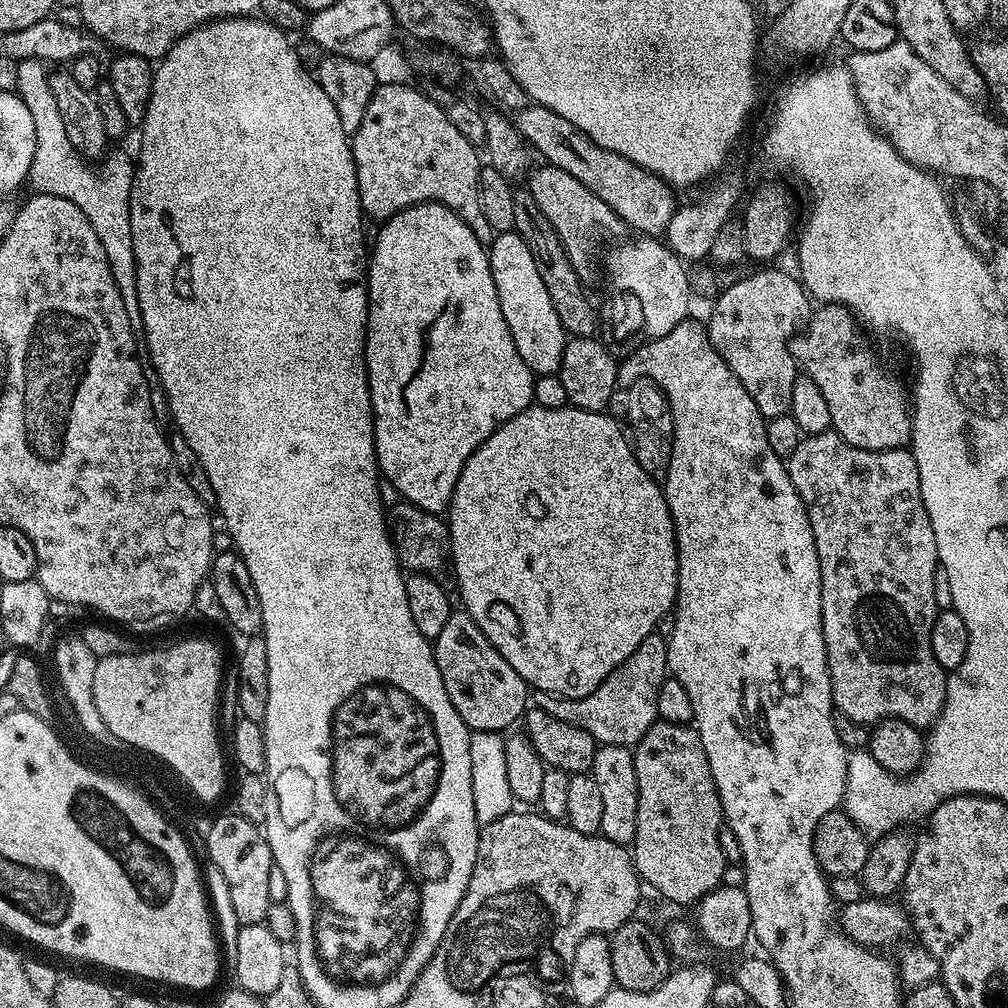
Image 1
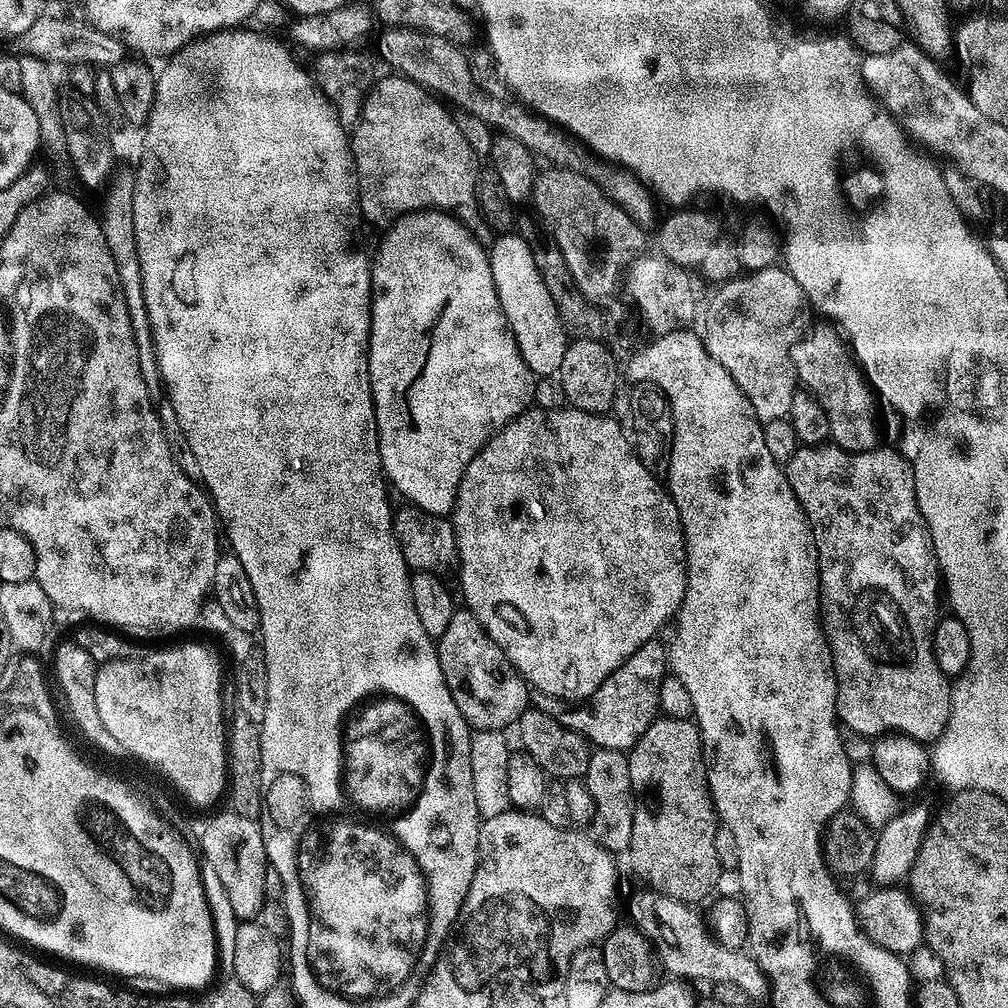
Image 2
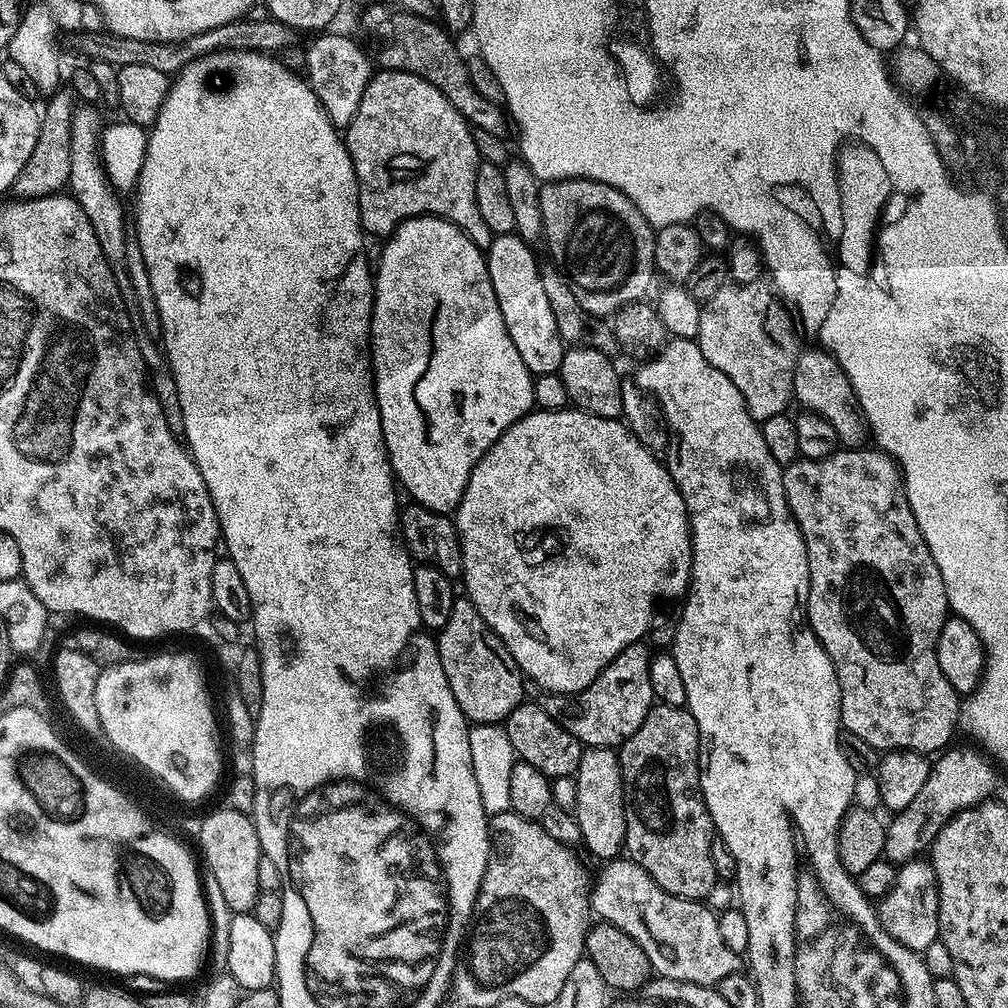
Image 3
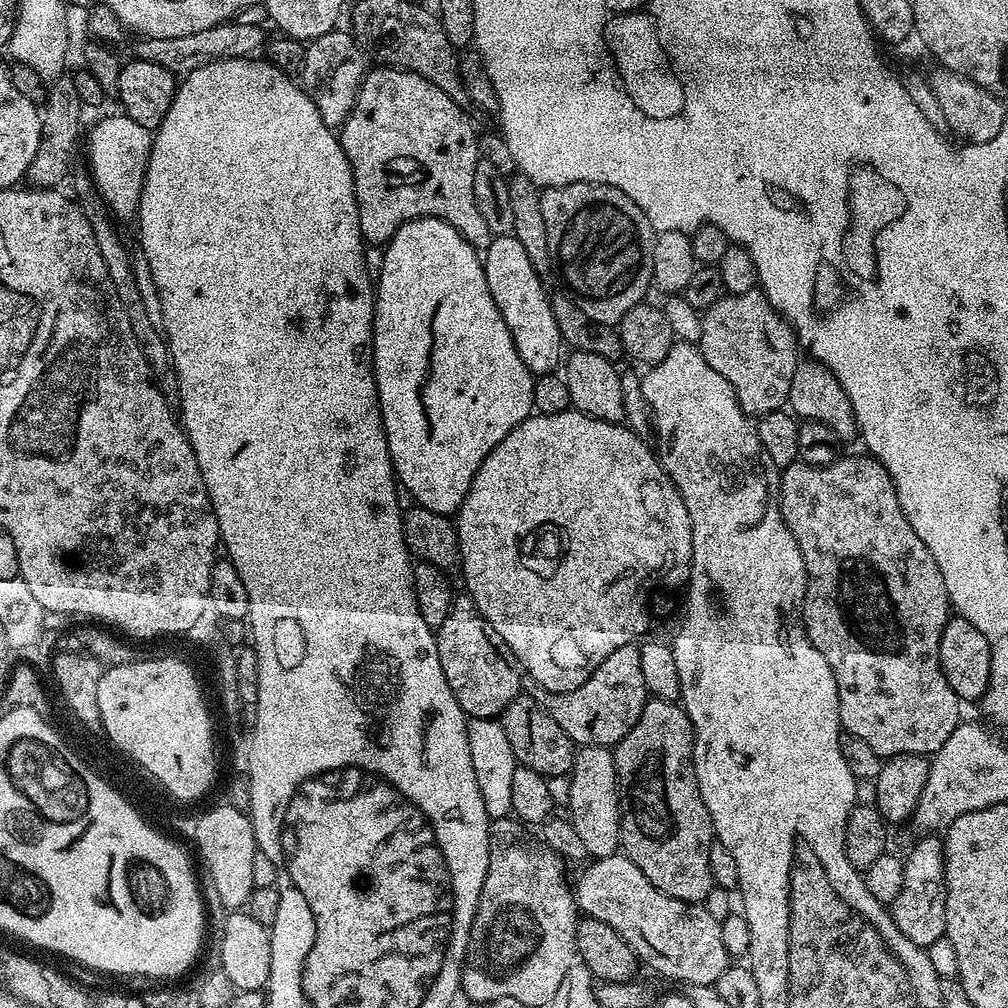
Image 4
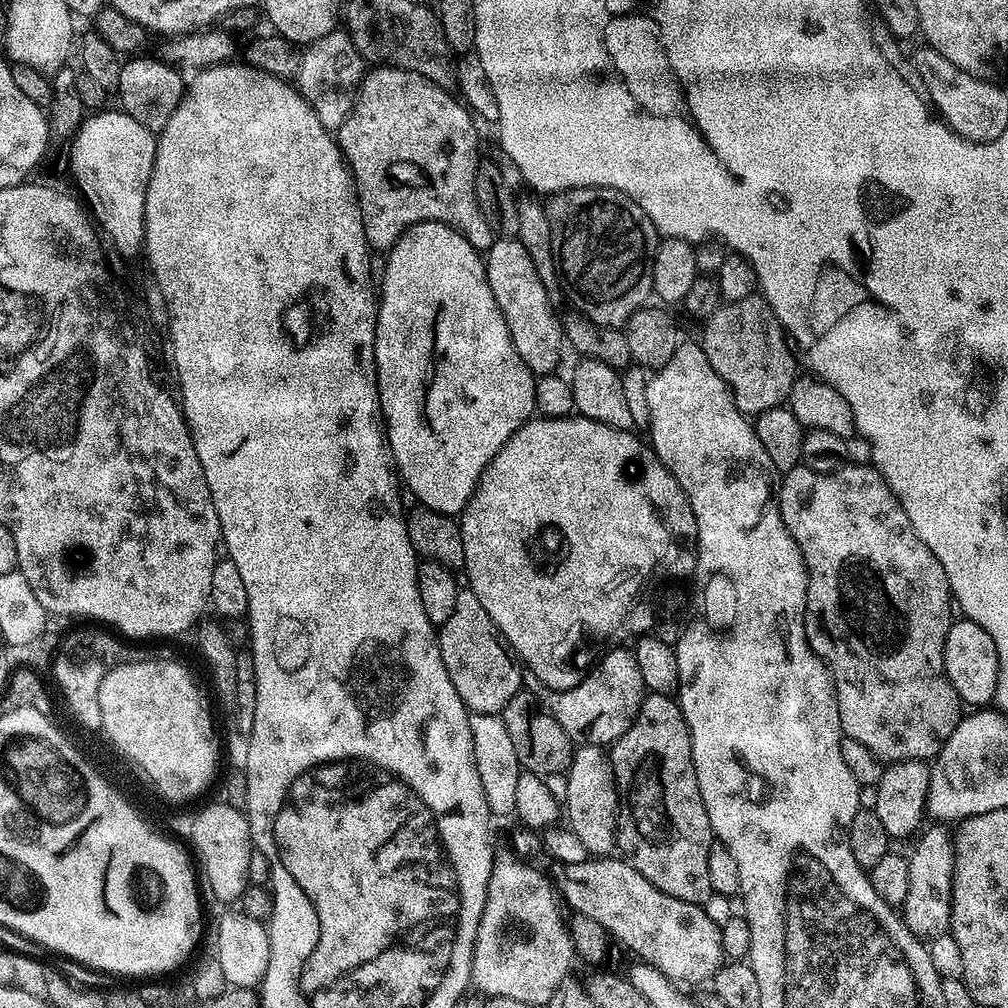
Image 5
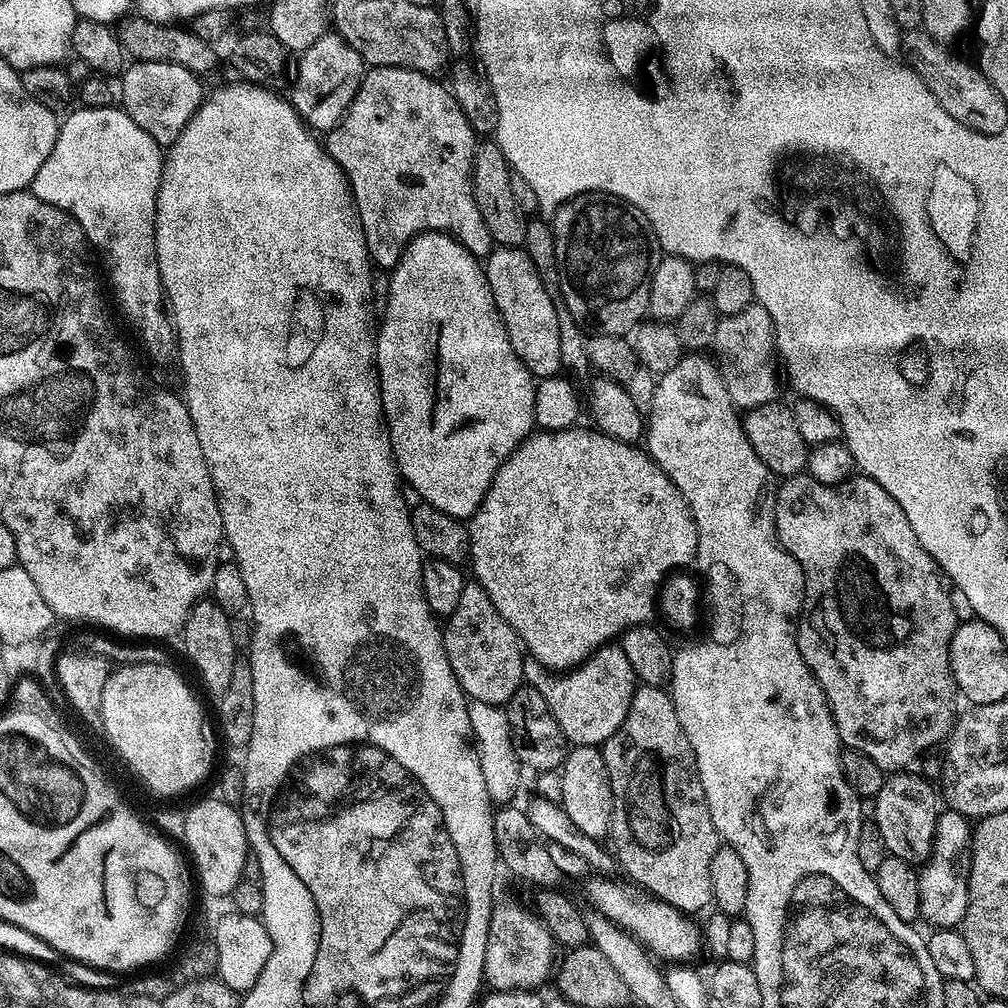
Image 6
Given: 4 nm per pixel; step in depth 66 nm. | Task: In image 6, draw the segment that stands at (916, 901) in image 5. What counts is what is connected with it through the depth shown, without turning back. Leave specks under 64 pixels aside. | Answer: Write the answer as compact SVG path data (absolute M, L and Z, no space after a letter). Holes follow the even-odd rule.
M944 810L936 817L932 853L923 861L918 872L920 914L923 923L932 924L933 929L956 928L964 923L968 905L968 875L972 861L972 830L969 817L960 812Z

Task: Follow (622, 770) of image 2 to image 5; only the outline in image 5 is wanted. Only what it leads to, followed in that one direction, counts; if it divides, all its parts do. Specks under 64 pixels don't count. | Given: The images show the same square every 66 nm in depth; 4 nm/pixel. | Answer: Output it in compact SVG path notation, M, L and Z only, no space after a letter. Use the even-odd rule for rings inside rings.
M581 744L573 751L572 761L566 773L566 798L563 800L563 807L566 809L567 827L574 834L578 834L578 839L582 846L586 846L589 857L604 858L609 855L608 851L616 848L616 815L620 809L620 799L616 789L616 779L609 753L603 747L594 744Z

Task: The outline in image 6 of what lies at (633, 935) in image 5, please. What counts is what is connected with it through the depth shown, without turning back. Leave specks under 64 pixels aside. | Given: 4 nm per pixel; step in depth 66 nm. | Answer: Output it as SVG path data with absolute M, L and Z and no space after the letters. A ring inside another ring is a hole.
M596 874L587 881L589 902L600 911L597 913L603 919L609 920L623 932L630 933L657 961L692 962L700 948L702 952L702 928L699 923L692 921L695 919L691 915L679 912L674 906L662 902L657 896L650 895L631 882L608 879L612 878Z

